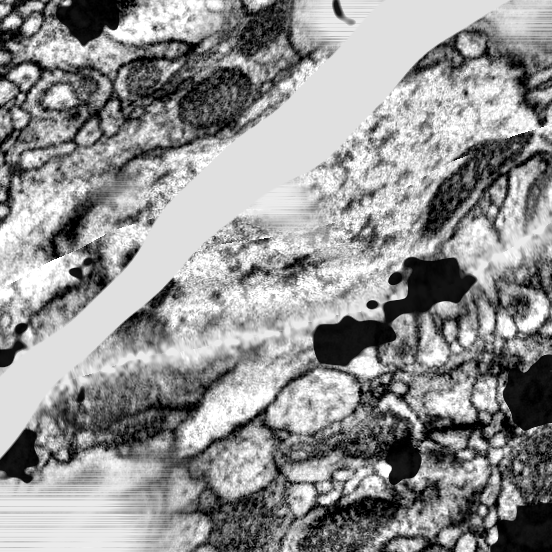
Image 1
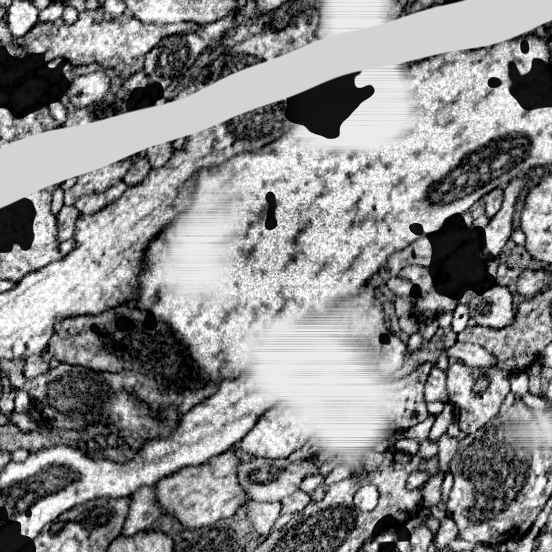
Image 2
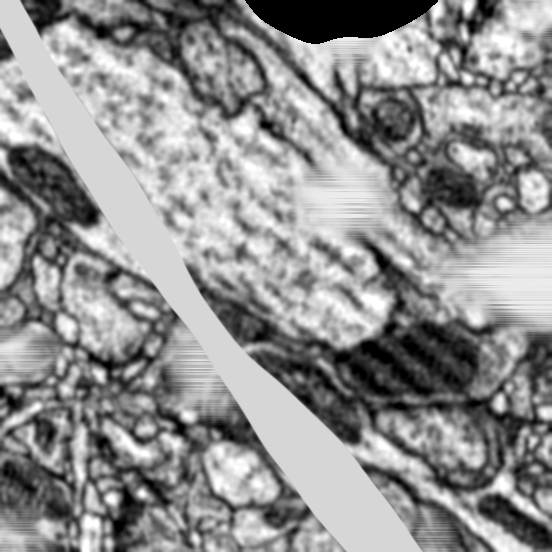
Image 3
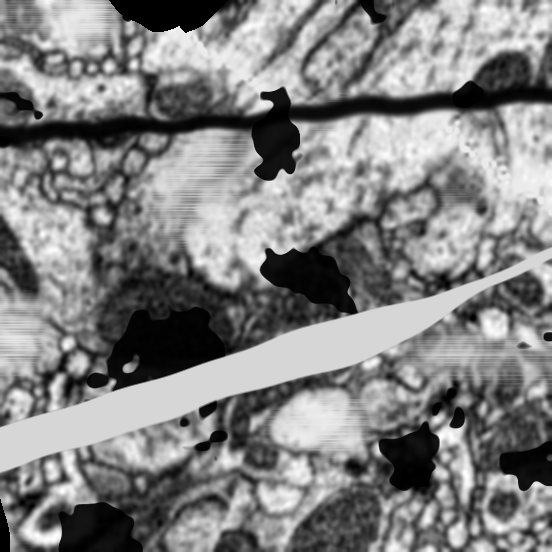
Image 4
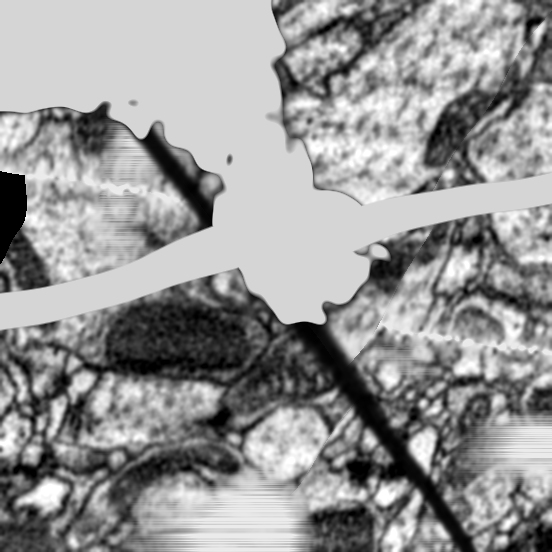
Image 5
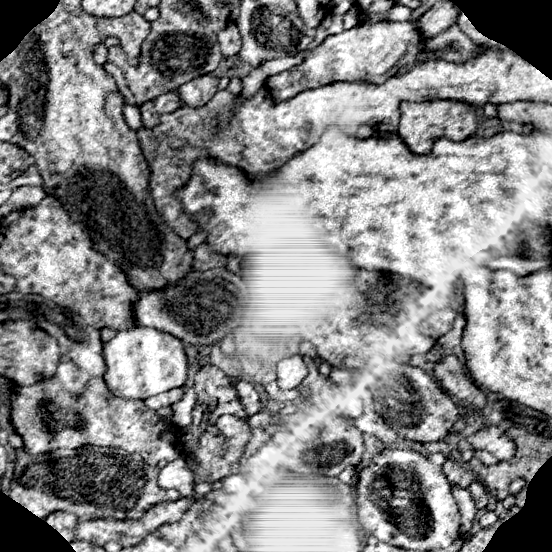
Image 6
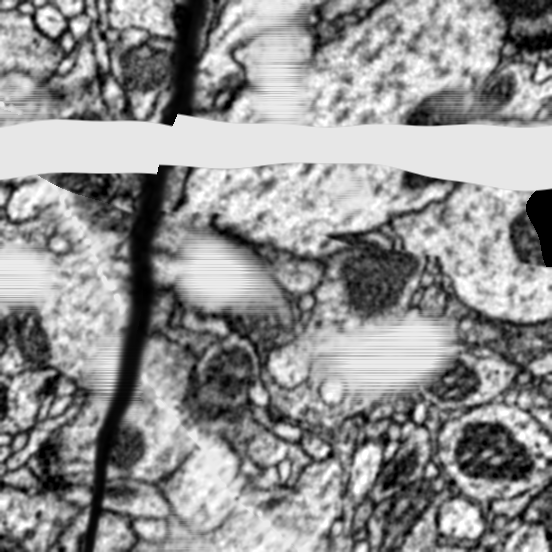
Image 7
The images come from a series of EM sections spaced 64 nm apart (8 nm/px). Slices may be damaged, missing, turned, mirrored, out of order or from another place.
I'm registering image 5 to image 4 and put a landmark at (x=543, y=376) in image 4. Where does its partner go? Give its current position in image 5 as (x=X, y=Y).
(x=514, y=403)

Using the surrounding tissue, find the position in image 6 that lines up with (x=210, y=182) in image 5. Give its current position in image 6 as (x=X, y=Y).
(x=279, y=168)

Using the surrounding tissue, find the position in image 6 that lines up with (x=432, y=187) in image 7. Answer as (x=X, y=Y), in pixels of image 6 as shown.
(x=519, y=256)

